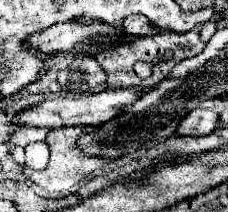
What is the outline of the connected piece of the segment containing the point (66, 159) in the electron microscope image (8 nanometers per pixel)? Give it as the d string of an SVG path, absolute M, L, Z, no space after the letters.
M67 127L67 129L57 129L57 131L49 133L49 135L45 137L45 143L47 143L49 149L51 149L49 165L47 165L47 169L43 169L43 171L33 171L33 179L35 179L41 187L45 187L47 191L57 191L57 193L61 193L61 191L69 191L69 189L75 187L79 181L83 181L85 177L93 175L93 171L97 171L97 169L101 169L105 163L109 163L109 161L103 159L103 157L99 157L99 159L97 159L97 157L89 157L89 155L81 153L81 149L77 147L79 137L85 135L85 133L91 133L91 131L95 131L95 127Z

